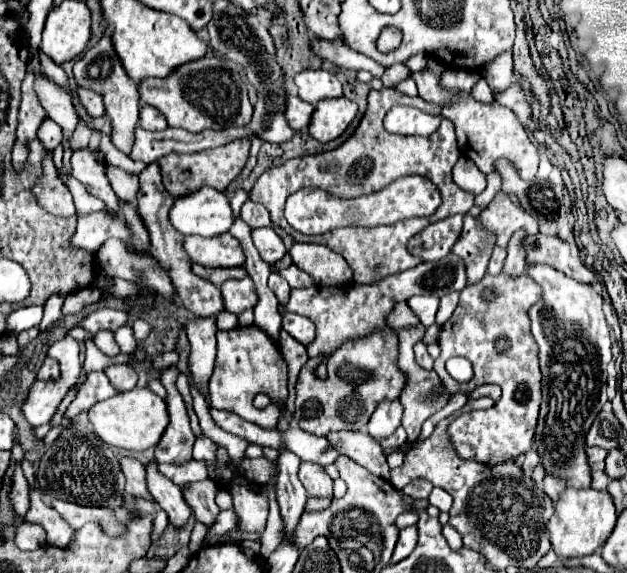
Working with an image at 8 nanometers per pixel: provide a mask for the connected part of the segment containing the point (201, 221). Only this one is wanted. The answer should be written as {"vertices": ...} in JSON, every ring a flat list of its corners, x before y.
{"vertices":[[203,186,195,194,177,198,169,212,171,224,183,236,195,234,211,238,225,234,235,218,237,216,231,210,229,196,211,186]]}

